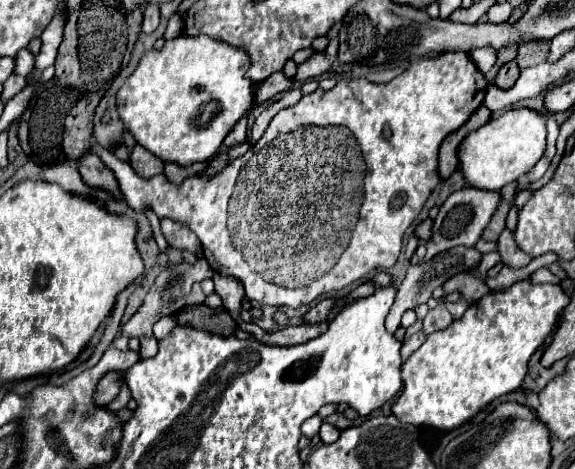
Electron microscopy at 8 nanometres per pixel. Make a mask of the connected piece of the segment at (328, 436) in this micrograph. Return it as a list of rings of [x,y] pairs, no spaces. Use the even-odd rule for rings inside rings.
[[[324,423],[320,429],[320,439],[322,439],[322,443],[334,443],[334,441],[338,441],[340,433],[342,433],[342,429],[338,429],[330,423]]]

